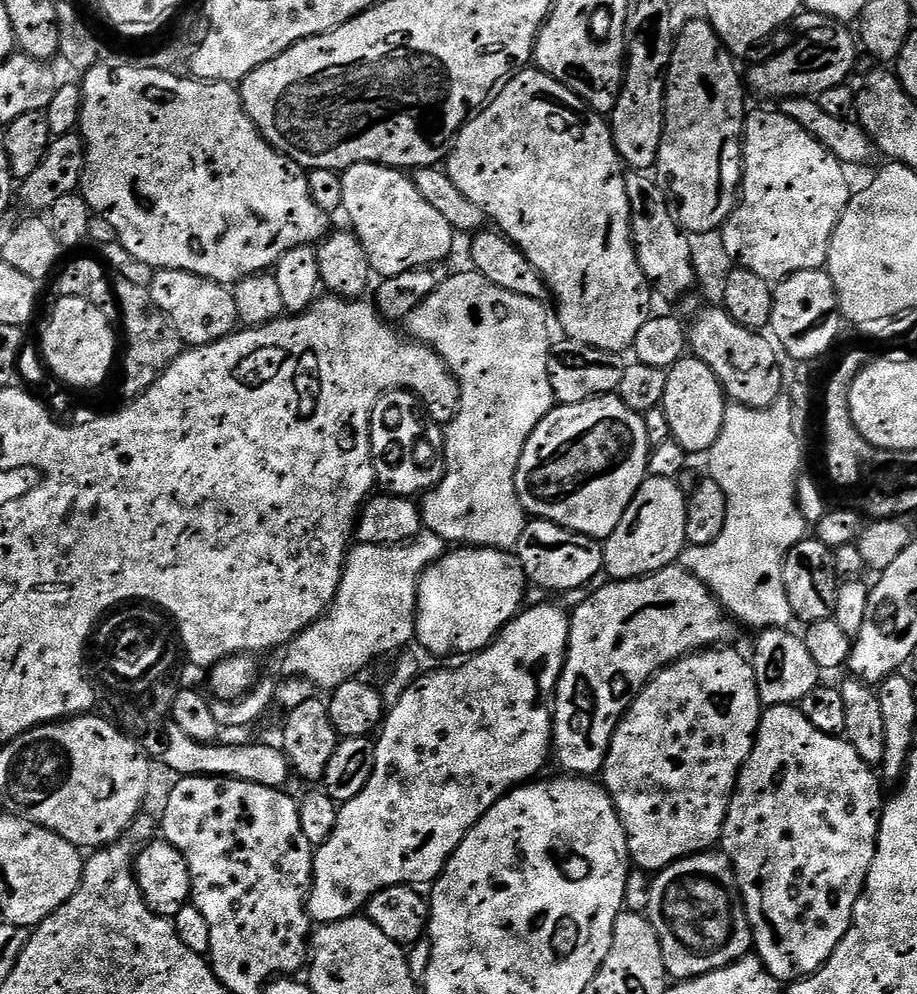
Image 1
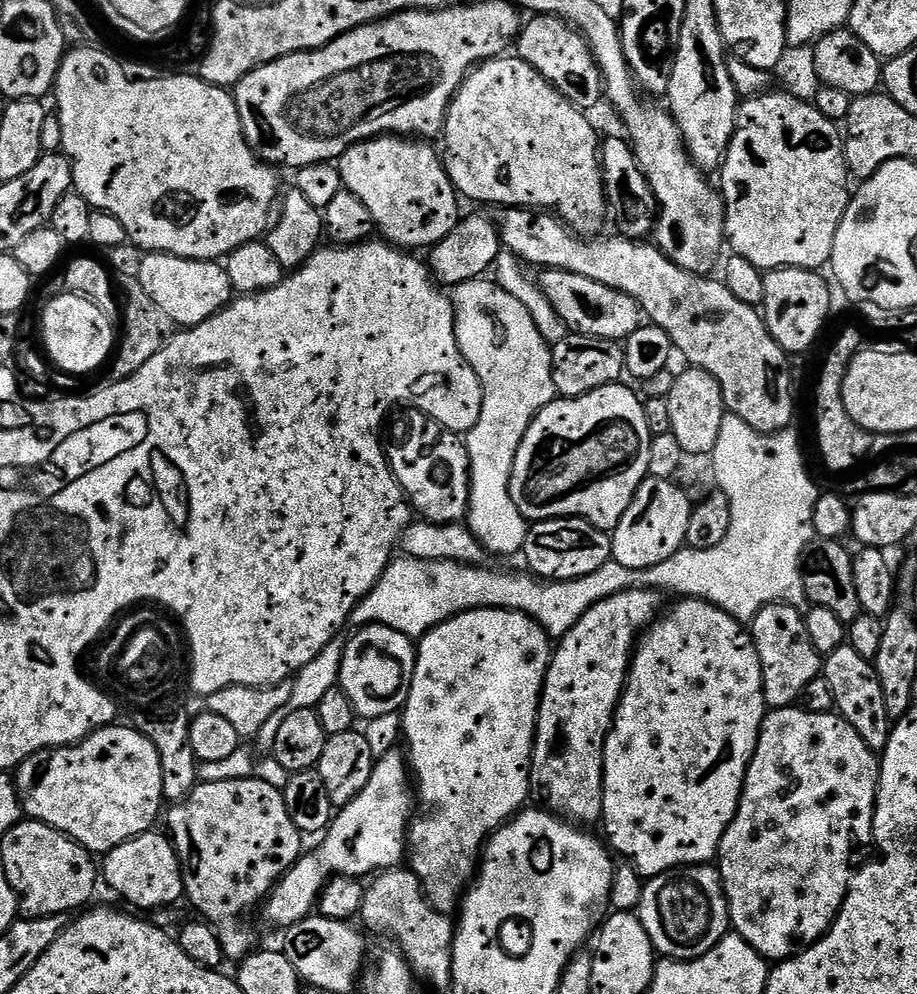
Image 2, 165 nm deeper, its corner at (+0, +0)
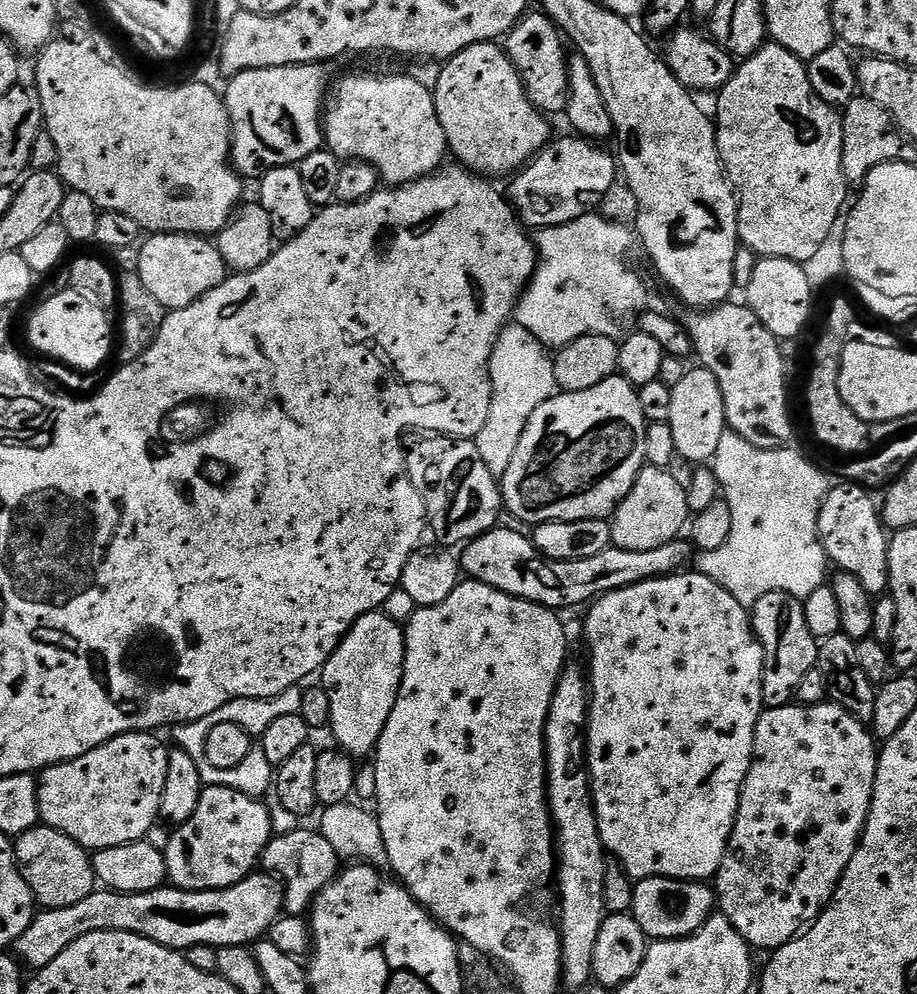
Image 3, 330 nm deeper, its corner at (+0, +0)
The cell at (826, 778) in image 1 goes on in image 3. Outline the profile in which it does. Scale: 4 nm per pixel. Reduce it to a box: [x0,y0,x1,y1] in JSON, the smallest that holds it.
[714,702,878,950]

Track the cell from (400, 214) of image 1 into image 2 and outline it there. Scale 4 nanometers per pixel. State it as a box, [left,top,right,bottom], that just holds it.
[338,134,462,250]

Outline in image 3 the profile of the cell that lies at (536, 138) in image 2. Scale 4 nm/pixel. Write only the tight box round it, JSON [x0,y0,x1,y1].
[434,42,550,177]

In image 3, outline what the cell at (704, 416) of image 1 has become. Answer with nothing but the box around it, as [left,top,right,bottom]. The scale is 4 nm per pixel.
[668,366,726,466]

